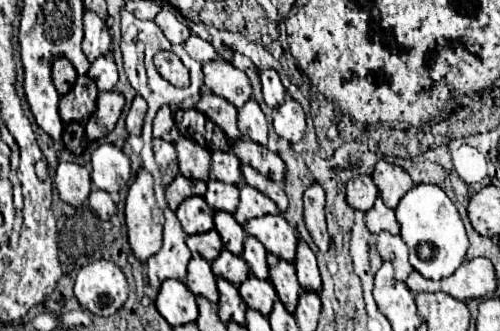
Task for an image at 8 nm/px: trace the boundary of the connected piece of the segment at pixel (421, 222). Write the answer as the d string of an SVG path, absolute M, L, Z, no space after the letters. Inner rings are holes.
M415 185L395 209L397 221L401 225L401 237L409 247L411 265L427 279L443 279L455 273L455 269L465 261L469 249L469 239L463 221L457 213L453 201L437 185Z

